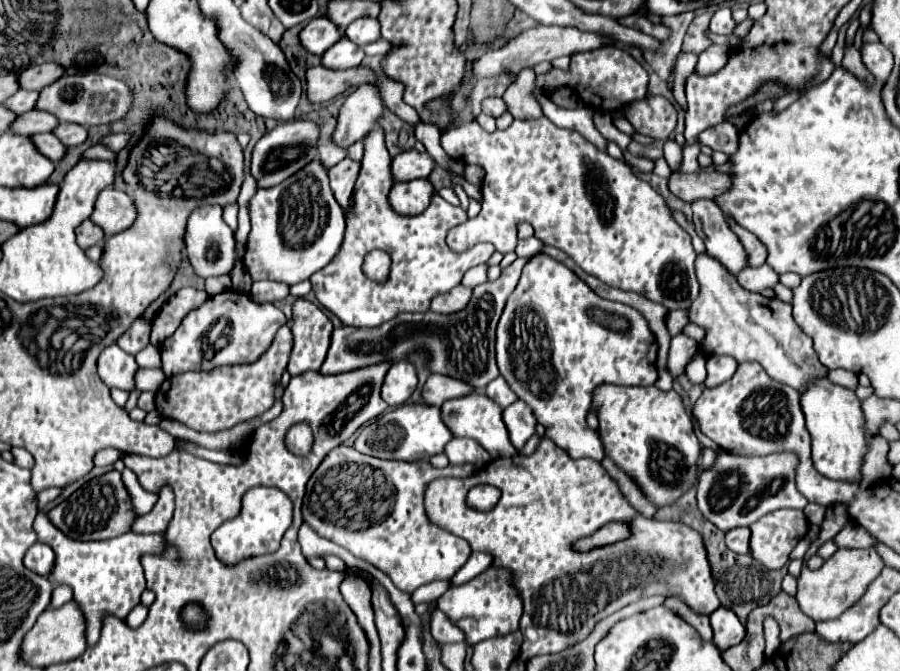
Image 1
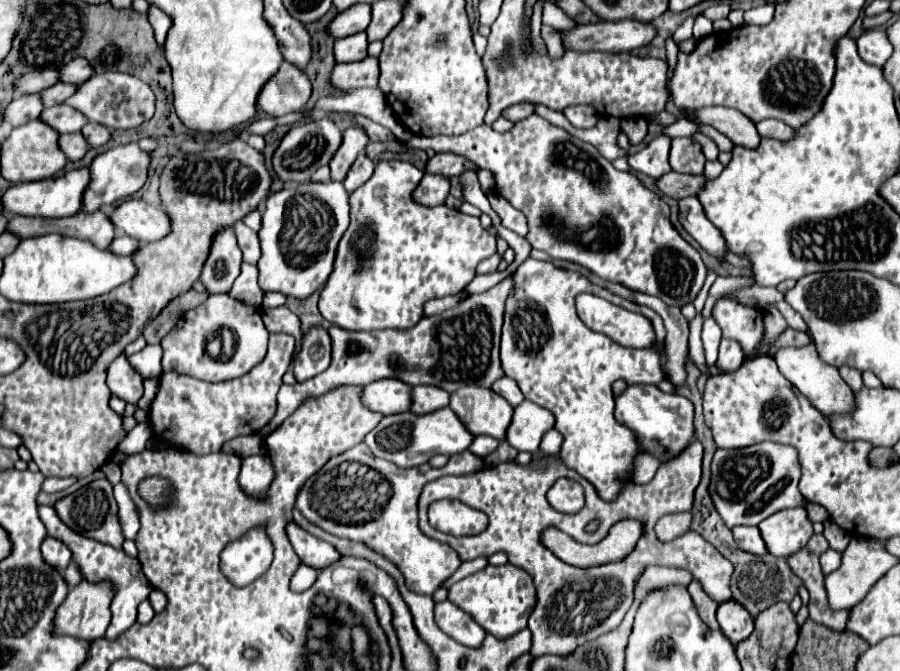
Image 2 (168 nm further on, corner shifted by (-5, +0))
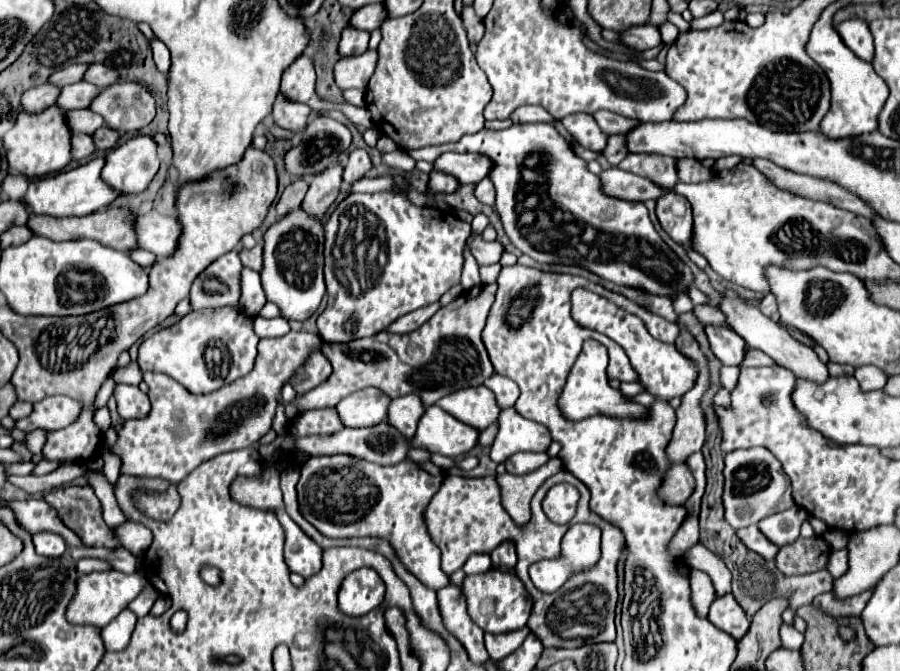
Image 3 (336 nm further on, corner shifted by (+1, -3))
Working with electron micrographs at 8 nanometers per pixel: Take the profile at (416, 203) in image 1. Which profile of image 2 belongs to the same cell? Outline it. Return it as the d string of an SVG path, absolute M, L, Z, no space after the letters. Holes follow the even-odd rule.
M426 173L420 181L420 185L414 191L414 201L434 207L434 205L444 205L444 199L448 197L450 191L450 179L442 175L430 175Z

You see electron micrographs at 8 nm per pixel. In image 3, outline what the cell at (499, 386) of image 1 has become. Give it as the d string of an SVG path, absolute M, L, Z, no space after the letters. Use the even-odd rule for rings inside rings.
M494 374L490 380L484 382L484 386L494 392L496 402L498 402L500 408L510 408L510 406L514 406L514 402L518 400L518 394L520 394L516 382L512 382L512 380L506 378L506 376L500 376L500 374Z

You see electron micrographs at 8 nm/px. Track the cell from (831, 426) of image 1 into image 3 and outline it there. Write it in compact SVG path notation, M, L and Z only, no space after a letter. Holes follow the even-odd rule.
M726 290L720 302L720 310L726 314L728 324L732 326L732 330L736 334L740 334L748 346L752 348L760 348L762 352L766 352L778 366L790 370L796 378L800 380L810 380L814 384L822 384L828 378L828 368L824 362L820 362L820 358L816 356L816 352L812 348L808 348L806 344L794 340L788 332L784 332L776 322L772 322L768 316L764 316L758 308L752 308L748 304L744 304L742 298L738 298L734 292Z

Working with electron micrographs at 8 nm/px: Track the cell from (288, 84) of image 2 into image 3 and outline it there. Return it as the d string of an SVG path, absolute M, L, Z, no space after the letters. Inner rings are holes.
M278 92L276 102L274 102L274 122L282 128L294 130L294 132L302 132L306 126L306 118L310 114L310 108L306 108L306 104L294 104L294 100L284 100L282 92Z

